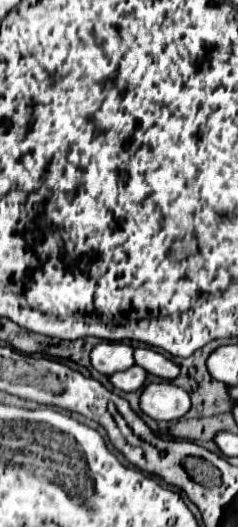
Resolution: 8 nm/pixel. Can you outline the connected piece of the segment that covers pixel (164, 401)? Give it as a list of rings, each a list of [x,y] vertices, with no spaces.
[[[171,382],[149,384],[141,394],[141,410],[157,422],[179,420],[189,412],[189,408],[189,394]]]

